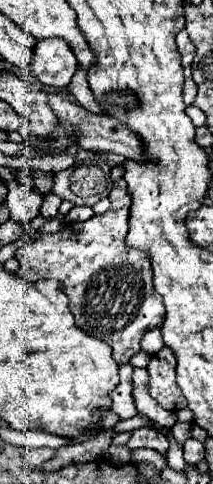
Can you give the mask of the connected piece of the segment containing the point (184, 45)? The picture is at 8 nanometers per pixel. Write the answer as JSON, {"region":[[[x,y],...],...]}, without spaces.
{"region":[[[185,29],[177,33],[177,47],[179,47],[179,53],[183,57],[183,67],[189,67],[193,57],[195,57],[195,45],[191,43],[189,35],[185,33]]]}

